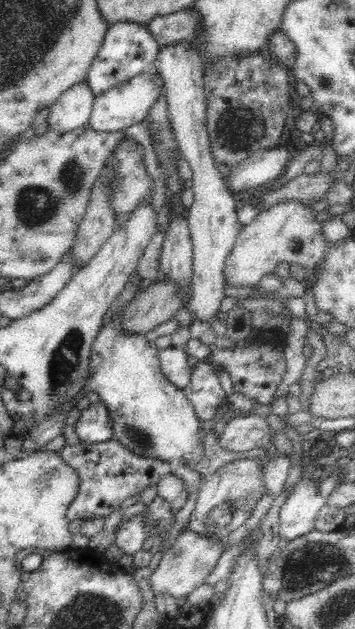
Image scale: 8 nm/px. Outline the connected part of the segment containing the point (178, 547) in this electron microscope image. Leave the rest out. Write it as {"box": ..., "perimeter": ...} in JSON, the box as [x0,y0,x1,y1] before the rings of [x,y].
{"box":[148,529,222,600],"perimeter":[[[188,529],[183,530],[171,547],[164,552],[158,565],[149,575],[148,584],[151,586],[154,597],[163,594],[178,600],[186,598],[205,583],[206,576],[214,569],[214,565],[216,565],[222,552],[222,542],[220,540],[212,540]]]}

